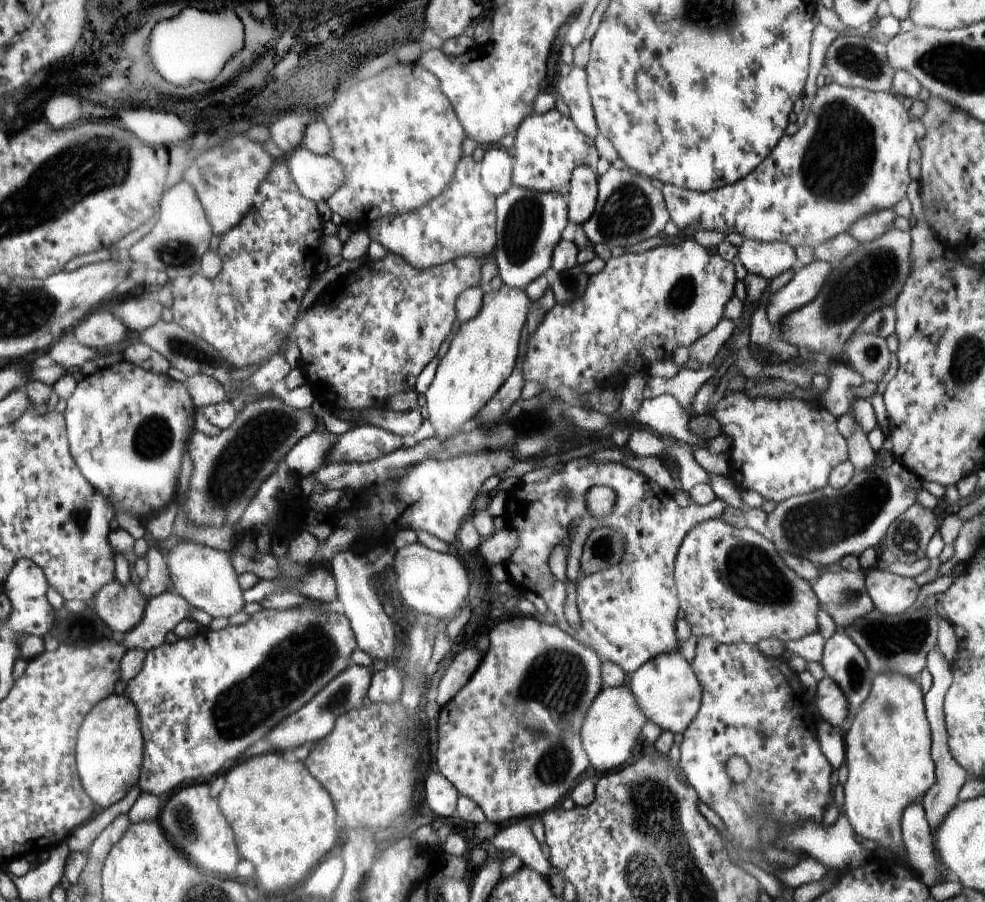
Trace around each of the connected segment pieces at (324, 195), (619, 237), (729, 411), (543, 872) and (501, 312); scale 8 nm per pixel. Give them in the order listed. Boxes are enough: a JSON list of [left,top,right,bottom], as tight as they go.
[[285,145,346,200],[582,168,671,249],[714,392,848,502],[494,818,552,877],[421,284,530,441]]

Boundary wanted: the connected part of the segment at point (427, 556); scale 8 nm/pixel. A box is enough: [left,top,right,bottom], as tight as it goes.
[392,542,470,621]

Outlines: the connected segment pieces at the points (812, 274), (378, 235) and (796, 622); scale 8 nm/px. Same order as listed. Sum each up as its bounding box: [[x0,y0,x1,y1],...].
[[767,260,831,329],[369,156,498,270],[678,519,820,645]]

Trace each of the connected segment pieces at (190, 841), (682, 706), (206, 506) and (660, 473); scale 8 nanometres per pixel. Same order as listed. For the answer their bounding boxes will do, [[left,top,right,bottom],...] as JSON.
[[162,784,242,876],[628,652,703,734],[185,396,319,530],[618,456,675,495]]

